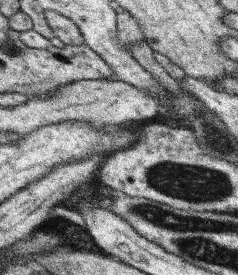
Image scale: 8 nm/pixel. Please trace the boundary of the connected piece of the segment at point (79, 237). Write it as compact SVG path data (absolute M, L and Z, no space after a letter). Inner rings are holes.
M54 206L50 210L50 220L46 220L40 226L40 230L42 232L54 232L54 234L62 236L62 246L68 246L74 252L78 252L78 250L84 250L84 252L90 252L90 254L102 252L90 240L82 216L74 210L64 208L64 206Z

